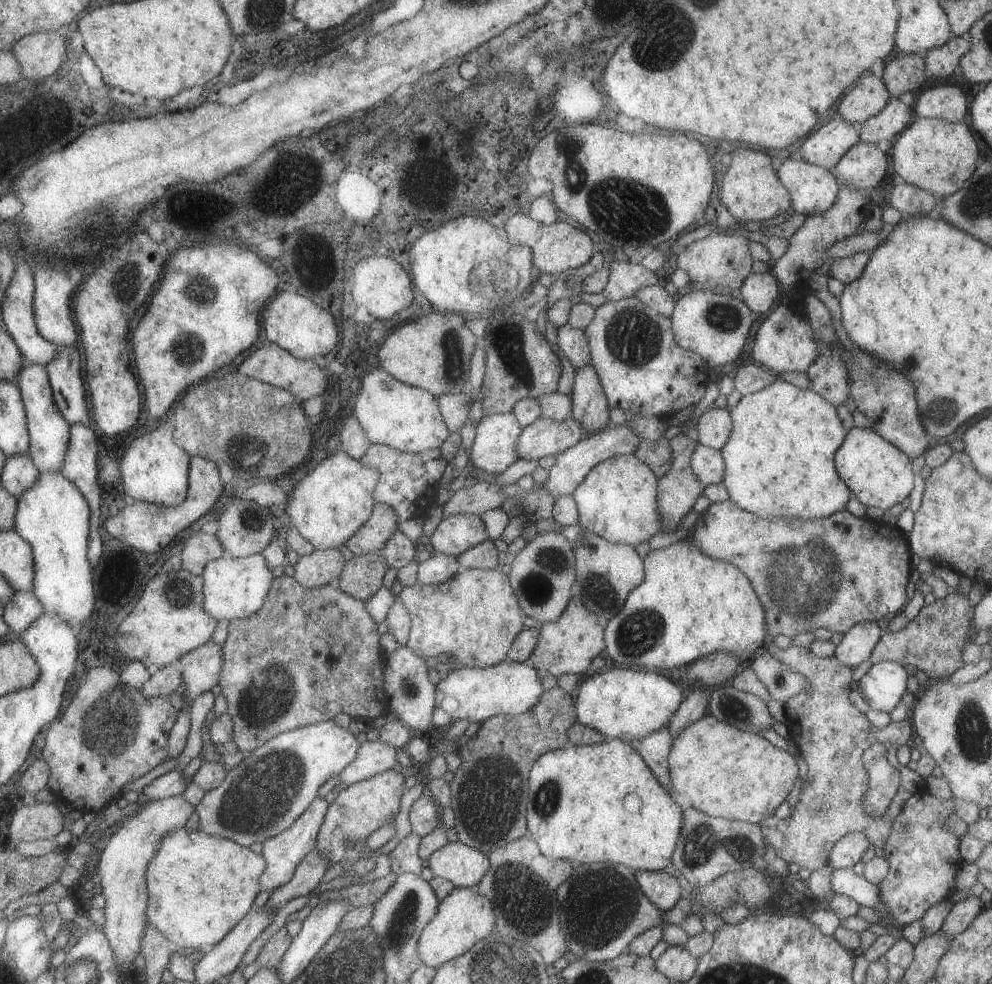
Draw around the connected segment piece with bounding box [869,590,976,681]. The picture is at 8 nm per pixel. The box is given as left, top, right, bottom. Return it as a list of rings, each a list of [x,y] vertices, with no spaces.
[[[952,590],[946,598],[936,599],[929,605],[924,604],[919,615],[909,620],[906,628],[884,632],[869,660],[873,665],[880,661],[912,664],[932,681],[948,680],[953,672],[965,665],[962,650],[972,644],[976,637],[973,629],[974,616],[975,606],[970,604],[968,596]]]

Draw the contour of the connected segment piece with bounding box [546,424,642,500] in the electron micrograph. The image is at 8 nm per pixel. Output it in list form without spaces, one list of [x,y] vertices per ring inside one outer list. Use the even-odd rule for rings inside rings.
[[[609,424],[603,431],[586,436],[578,446],[568,449],[557,459],[555,466],[550,470],[547,488],[555,500],[560,497],[575,494],[581,484],[589,477],[590,471],[599,463],[616,455],[632,455],[642,439],[628,427],[619,427]]]

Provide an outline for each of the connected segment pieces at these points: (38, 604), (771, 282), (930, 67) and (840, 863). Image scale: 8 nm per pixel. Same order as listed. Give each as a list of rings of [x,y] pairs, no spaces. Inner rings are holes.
[[[17,593],[14,600],[6,609],[4,618],[16,633],[21,636],[31,626],[36,624],[44,616],[45,608],[42,601],[34,593]]]
[[[754,273],[745,278],[741,286],[742,300],[748,305],[748,308],[756,314],[766,314],[776,298],[780,296],[779,284],[776,278],[766,273]]]
[[[953,36],[944,46],[925,52],[923,55],[927,75],[936,78],[952,76],[959,60],[971,49],[971,46],[971,39],[968,36]]]
[[[862,831],[846,833],[832,847],[828,864],[833,869],[850,868],[860,861],[870,844]]]

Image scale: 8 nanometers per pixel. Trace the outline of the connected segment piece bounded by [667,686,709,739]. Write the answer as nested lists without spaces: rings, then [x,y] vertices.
[[[691,688],[692,693],[682,701],[671,723],[667,726],[672,738],[677,739],[680,733],[694,722],[708,714],[709,690],[705,688]]]

